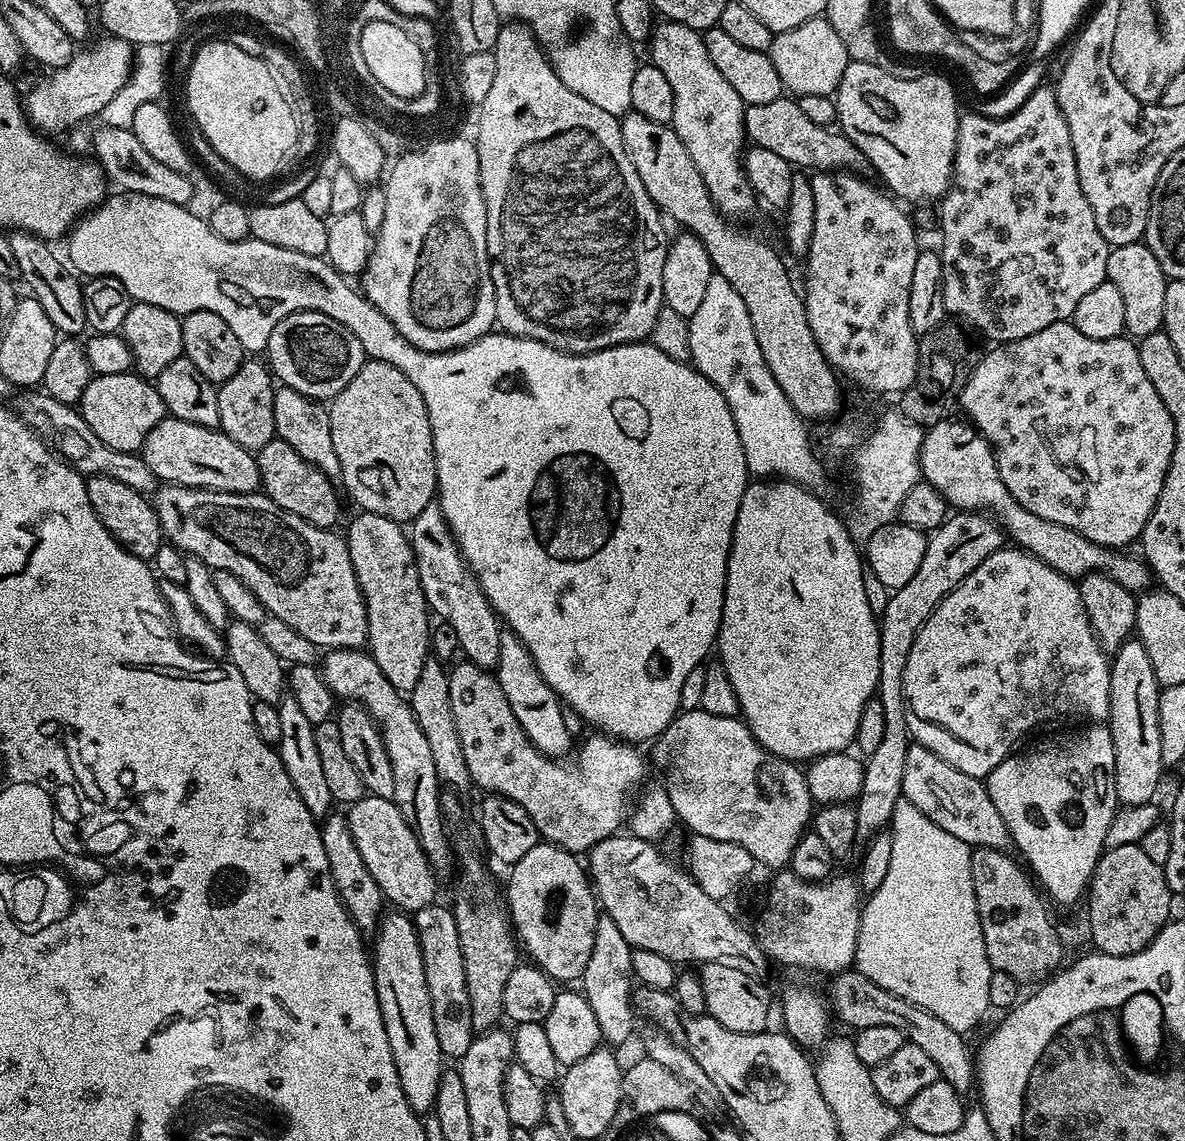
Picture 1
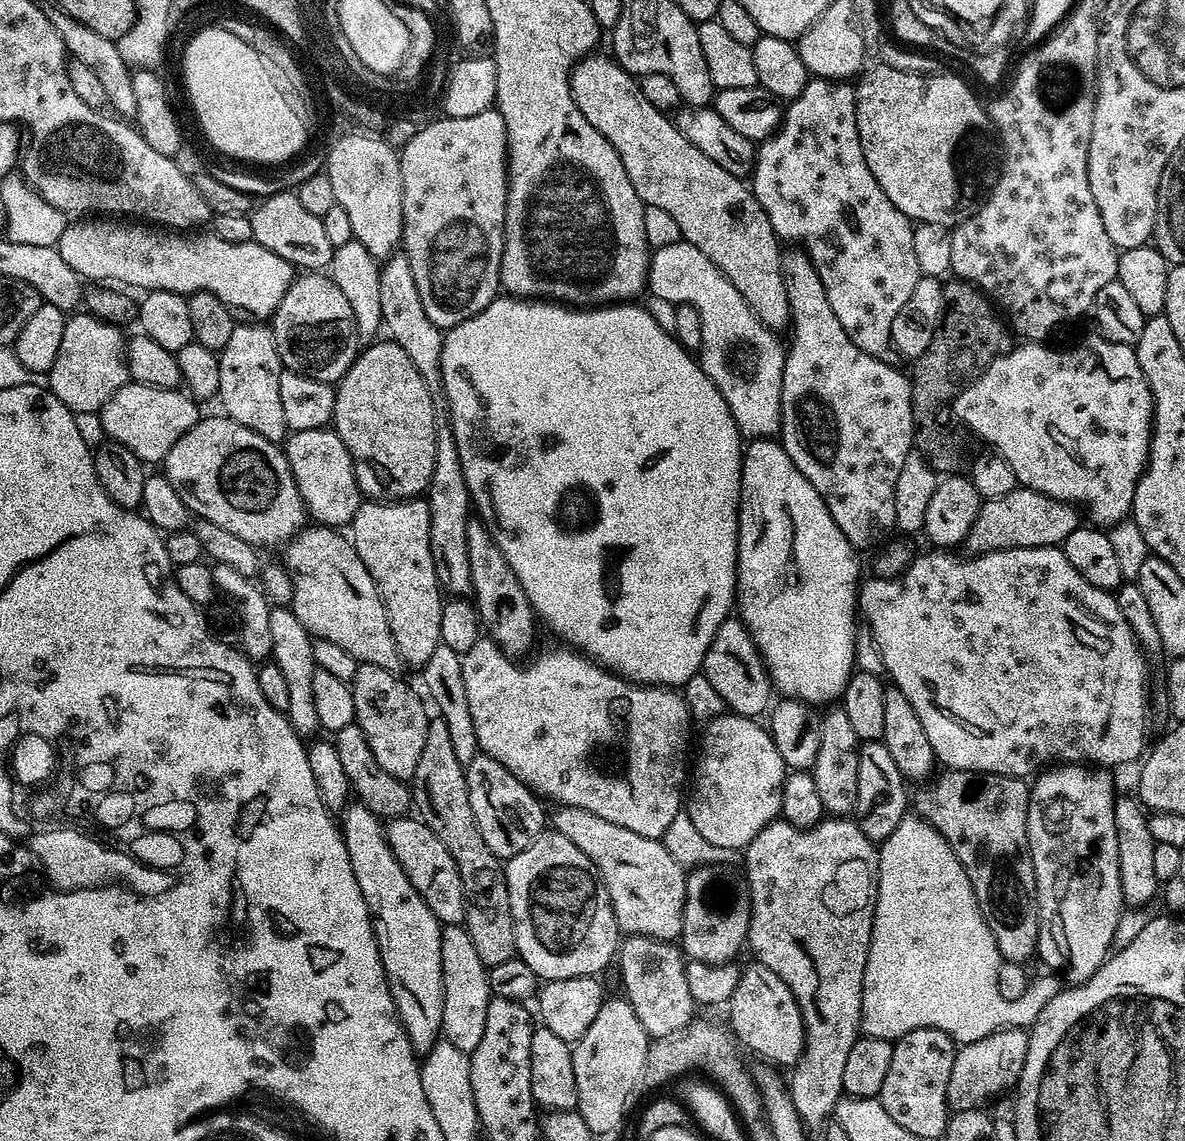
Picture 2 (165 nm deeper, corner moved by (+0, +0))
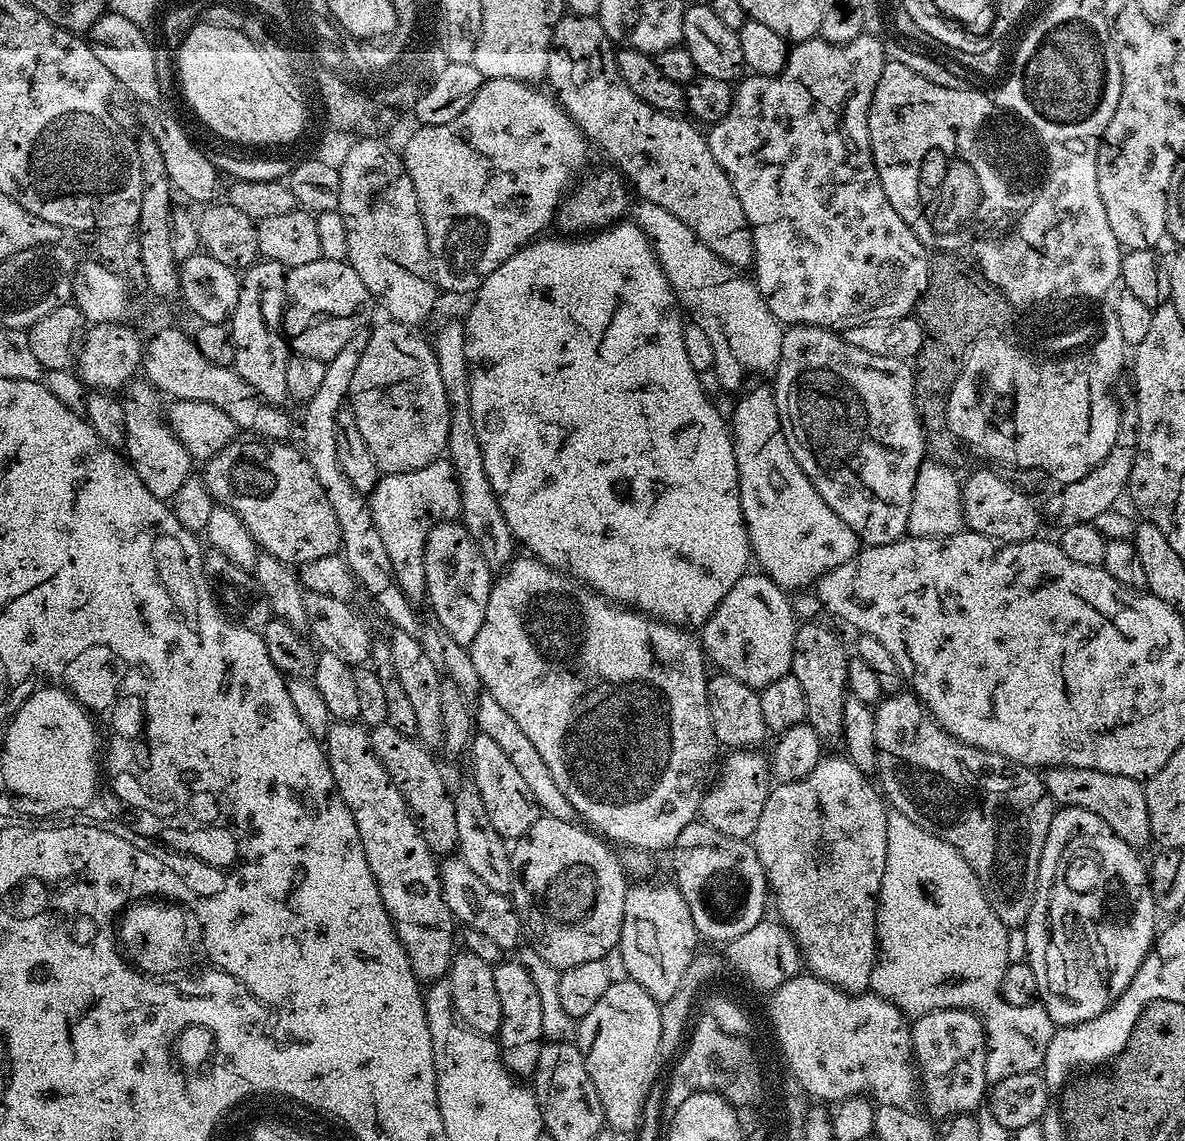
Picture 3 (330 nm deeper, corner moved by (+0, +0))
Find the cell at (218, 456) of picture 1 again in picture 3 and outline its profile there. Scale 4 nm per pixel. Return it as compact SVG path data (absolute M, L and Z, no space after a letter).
M237 438L207 460L202 475L213 501L242 518L257 549L269 552L283 564L299 566L314 562L314 558L337 555L341 551L340 531L314 466L299 447L290 445L279 440Z

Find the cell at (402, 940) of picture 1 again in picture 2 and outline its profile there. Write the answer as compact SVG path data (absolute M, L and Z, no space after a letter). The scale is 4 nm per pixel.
M352 802L343 809L342 831L346 842L346 854L350 854L350 866L354 870L354 878L358 878L358 886L362 889L362 898L366 898L366 906L372 915L372 929L378 942L378 954L382 958L382 966L386 974L386 982L390 990L390 998L394 998L394 1006L398 1018L404 1024L406 1034L417 1054L430 1051L441 1039L442 1033L442 925L440 919L426 906L422 894L414 890L410 878L406 878L406 870L394 858L394 850L388 845L388 833L381 817L374 815L364 803Z

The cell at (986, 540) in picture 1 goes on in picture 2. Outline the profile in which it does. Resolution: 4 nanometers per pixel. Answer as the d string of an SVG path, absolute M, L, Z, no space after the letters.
M1012 486L1009 492L981 503L978 518L974 518L974 526L970 526L966 539L967 551L979 554L1011 548L1055 548L1063 545L1064 540L1081 527L1082 516L1080 520L1079 515L1077 505L1068 504L1065 500L1051 500L1038 490Z

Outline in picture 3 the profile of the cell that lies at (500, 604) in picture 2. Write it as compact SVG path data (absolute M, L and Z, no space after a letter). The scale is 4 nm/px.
M458 318L438 325L430 342L438 358L438 371L442 374L442 387L446 389L446 402L450 410L446 458L456 471L456 481L462 498L462 510L458 520L474 538L478 550L482 550L482 558L486 558L489 568L500 570L512 563L517 555L518 545L506 522L506 514L494 494L494 486L490 486L490 478L486 474L482 458L482 446L478 446L478 434L474 434L474 418L470 418L470 374L466 358L464 320Z

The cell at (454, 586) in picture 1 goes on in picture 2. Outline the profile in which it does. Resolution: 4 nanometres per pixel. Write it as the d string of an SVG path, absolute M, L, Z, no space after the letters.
M397 250L380 264L378 291L382 298L382 325L393 344L402 346L410 362L414 362L426 390L430 390L430 402L436 415L434 434L434 474L430 474L426 499L430 510L430 554L434 554L434 570L441 589L452 598L472 596L470 582L470 557L466 551L466 526L473 509L472 496L468 493L466 478L462 474L462 458L458 458L458 442L454 442L454 430L448 417L448 399L442 386L442 346L444 332L426 318L418 286L414 283L414 270L410 270L408 256Z

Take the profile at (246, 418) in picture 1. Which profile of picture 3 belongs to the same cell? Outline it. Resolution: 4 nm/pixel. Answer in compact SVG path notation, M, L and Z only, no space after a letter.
M261 259L243 273L238 290L238 306L230 321L236 351L235 370L267 404L283 405L288 400L286 366L290 349L284 339L284 277L286 269L273 260Z

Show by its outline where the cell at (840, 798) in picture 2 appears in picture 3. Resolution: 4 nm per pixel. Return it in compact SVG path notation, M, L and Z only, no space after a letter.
M801 623L794 638L794 658L791 675L798 678L802 694L806 698L806 723L820 736L825 745L841 743L844 735L844 703L849 696L847 684L847 664L849 653L844 653L844 644L824 624Z

